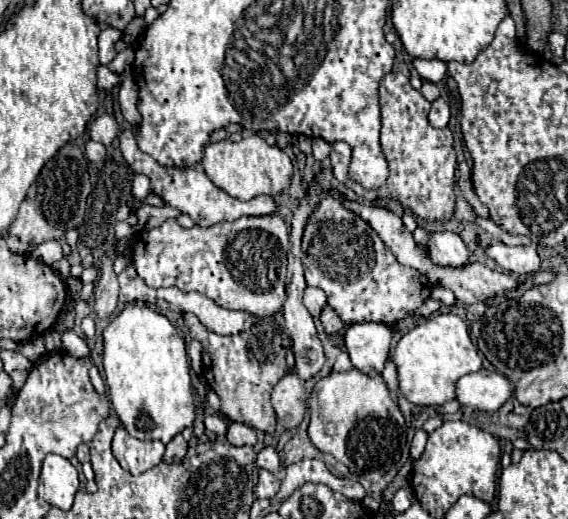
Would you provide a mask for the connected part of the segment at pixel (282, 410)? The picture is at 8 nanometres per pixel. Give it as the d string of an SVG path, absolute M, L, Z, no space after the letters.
M287 373L273 387L271 403L279 423L285 429L297 429L301 425L307 409L307 399L303 399L303 395L305 395L305 387L295 373Z

